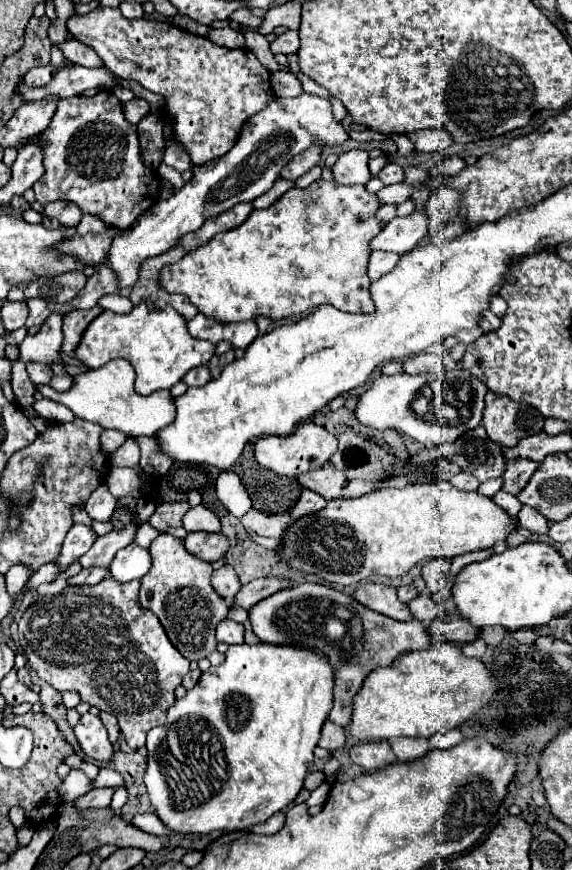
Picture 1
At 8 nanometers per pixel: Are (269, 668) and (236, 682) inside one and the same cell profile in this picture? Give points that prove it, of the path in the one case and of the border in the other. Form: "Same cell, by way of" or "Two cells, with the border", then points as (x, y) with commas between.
Same cell, by way of (254, 684)

